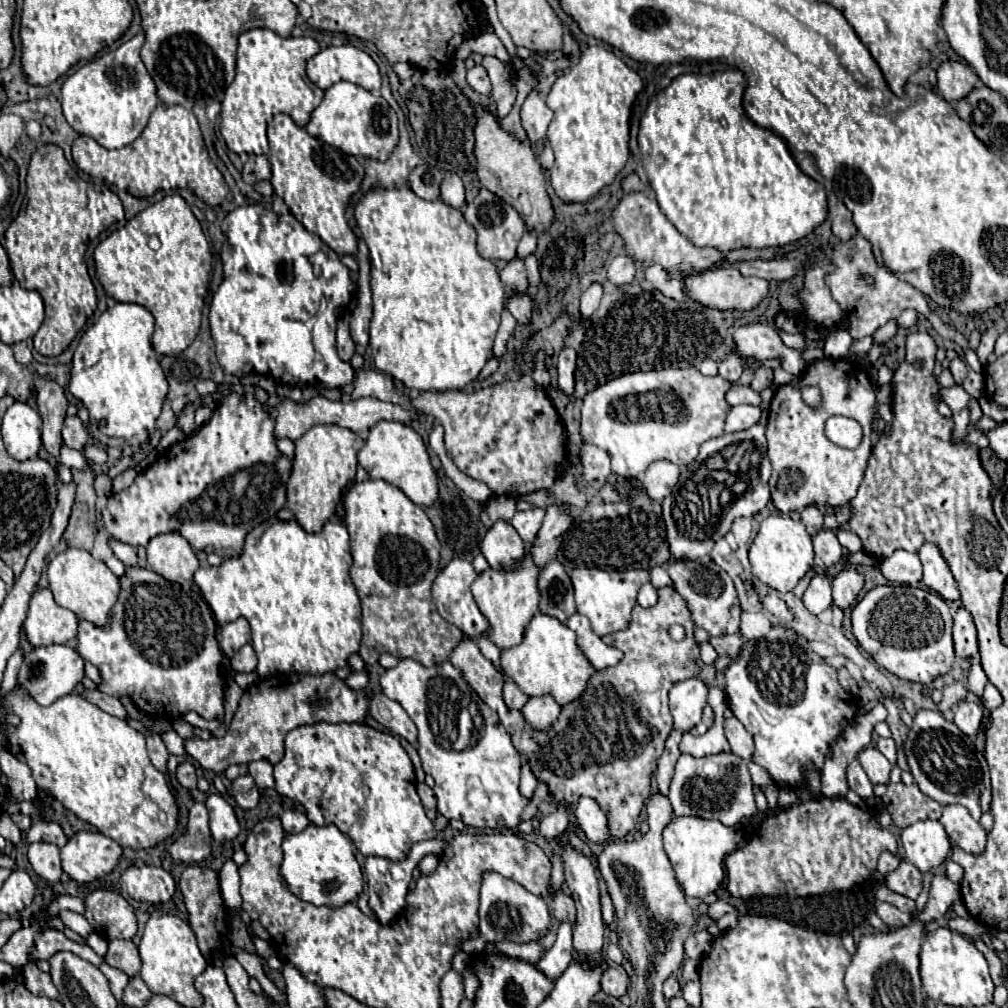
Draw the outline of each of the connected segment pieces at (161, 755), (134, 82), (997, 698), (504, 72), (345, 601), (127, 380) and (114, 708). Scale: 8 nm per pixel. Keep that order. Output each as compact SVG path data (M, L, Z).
M159 734L147 736L147 750L149 750L149 758L151 758L153 766L159 772L167 774L167 758L169 758L169 752L167 752L167 748L165 748L165 744L163 744L163 740L161 740Z
M137 34L117 50L87 62L65 80L61 88L63 116L75 132L97 140L105 148L123 148L139 138L159 102L155 82L139 56L143 42L145 36Z
M987 684L987 686L985 686L985 692L983 692L983 696L981 696L981 702L983 702L985 708L993 710L993 708L997 708L997 706L1003 702L1003 698L1001 698L999 690L997 690L993 684Z
M493 56L483 58L483 68L487 70L493 84L493 98L497 100L497 114L499 118L505 118L511 112L511 106L517 96L517 90L513 84L513 70L509 64L503 64L501 60Z
M273 520L247 534L239 558L227 558L219 568L199 568L193 582L199 586L221 626L239 616L249 620L253 648L259 658L257 674L261 678L285 672L325 674L347 666L349 656L359 650L361 642L361 604L349 578L351 560L349 532L343 524L327 522L321 532L309 534L295 520Z
M117 302L81 336L73 354L69 392L89 410L91 428L95 426L103 436L117 436L131 446L139 446L149 438L169 390L151 346L153 330L155 318L147 308Z
M83 690L81 696L87 698L89 702L93 702L95 706L99 706L99 708L101 708L103 712L107 712L107 714L113 714L113 716L117 716L117 718L121 718L121 720L127 718L125 706L123 706L117 698L113 698L113 696L109 696L109 694L103 694L103 692L99 692L99 690Z

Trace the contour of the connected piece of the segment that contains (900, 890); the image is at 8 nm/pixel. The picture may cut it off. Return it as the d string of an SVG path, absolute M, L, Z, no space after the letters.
M901 860L901 864L891 874L887 874L885 884L893 892L915 900L923 888L923 874L915 866L911 866L911 862Z

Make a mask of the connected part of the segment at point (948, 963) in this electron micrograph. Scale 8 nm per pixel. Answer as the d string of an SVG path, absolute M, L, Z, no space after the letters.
M935 928L925 934L921 952L921 984L925 994L949 1006L983 1006L993 1002L993 982L985 956L971 944L971 940L949 928Z

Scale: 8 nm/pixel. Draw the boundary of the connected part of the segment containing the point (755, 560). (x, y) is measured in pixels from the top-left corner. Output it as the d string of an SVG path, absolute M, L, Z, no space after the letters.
M769 516L761 522L761 528L749 548L749 562L753 574L777 592L789 592L813 566L813 544L800 520L789 516Z

